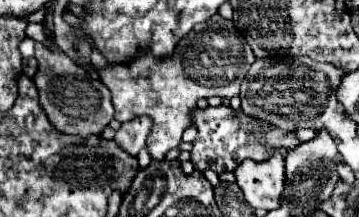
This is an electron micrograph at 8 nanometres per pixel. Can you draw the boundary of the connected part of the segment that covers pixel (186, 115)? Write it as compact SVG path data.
M212 16L206 24L196 24L196 28L180 40L176 52L168 60L156 60L150 51L145 51L129 64L100 68L91 63L91 47L87 41L76 38L74 46L78 54L98 71L102 82L112 92L114 116L118 122L128 122L140 114L154 120L154 128L146 144L152 158L162 160L170 148L180 144L182 132L192 124L192 112L200 98L232 98L240 94L240 82L248 74L256 56L252 48L238 46L238 40L234 22Z

